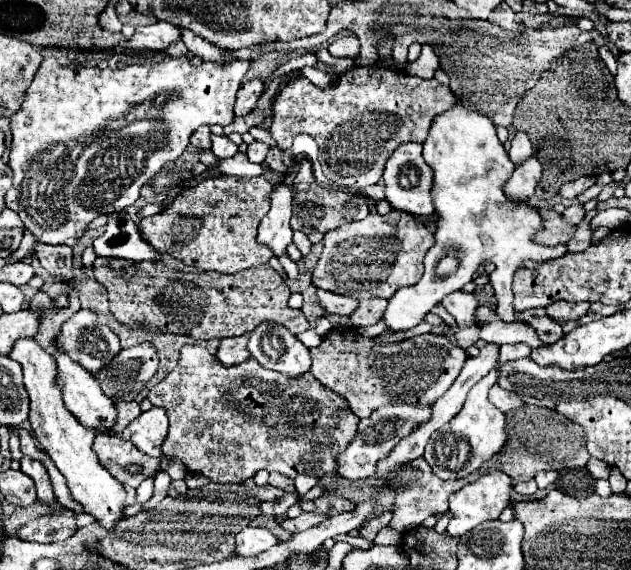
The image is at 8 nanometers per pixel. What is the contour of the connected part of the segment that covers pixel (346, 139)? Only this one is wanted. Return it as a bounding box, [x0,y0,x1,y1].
[268,63,456,189]

